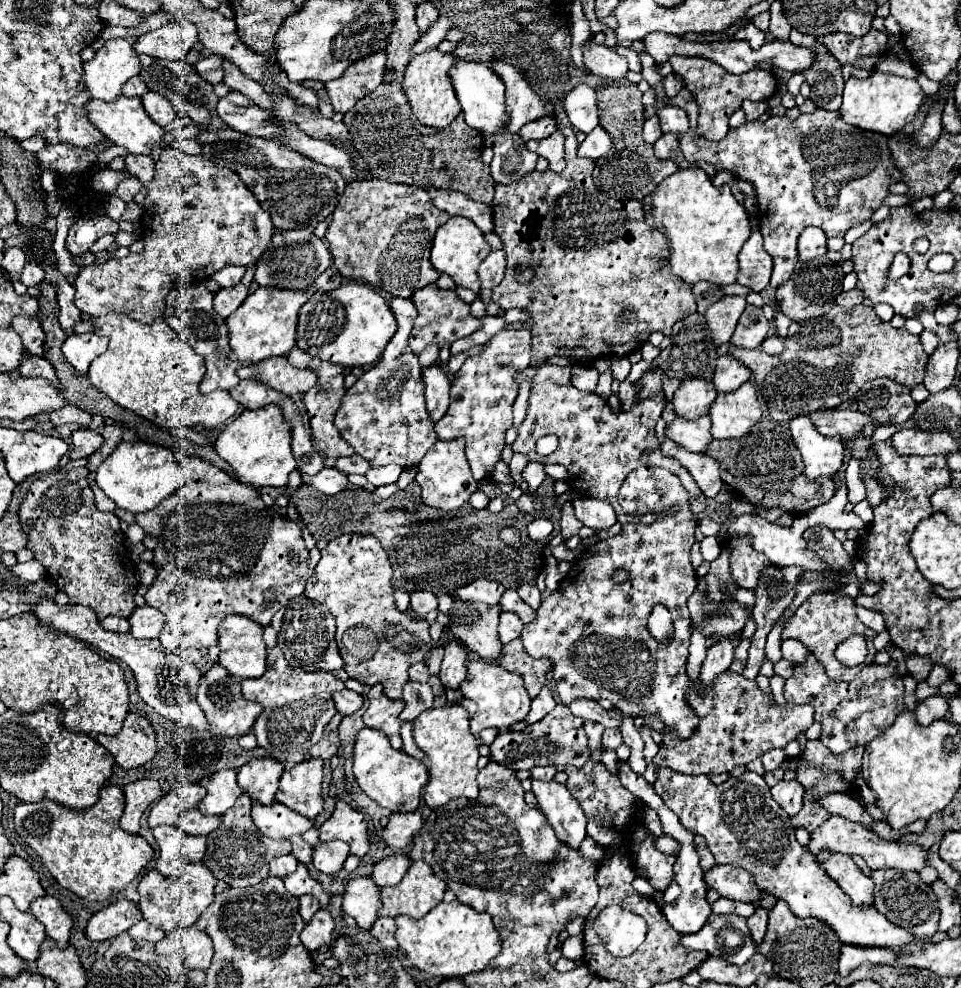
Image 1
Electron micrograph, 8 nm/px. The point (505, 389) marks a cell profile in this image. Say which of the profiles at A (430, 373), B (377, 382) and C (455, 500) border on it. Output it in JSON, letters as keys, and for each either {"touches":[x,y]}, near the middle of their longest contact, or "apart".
{"A":{"touches":[448,400]},"B":{"touches":[435,431]},"C":{"touches":[464,454]}}

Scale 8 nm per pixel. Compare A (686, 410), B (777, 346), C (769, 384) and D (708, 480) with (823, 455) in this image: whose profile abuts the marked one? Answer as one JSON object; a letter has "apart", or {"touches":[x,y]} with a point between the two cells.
{"A":"apart","B":"apart","C":{"touches":[798,416]},"D":"apart"}

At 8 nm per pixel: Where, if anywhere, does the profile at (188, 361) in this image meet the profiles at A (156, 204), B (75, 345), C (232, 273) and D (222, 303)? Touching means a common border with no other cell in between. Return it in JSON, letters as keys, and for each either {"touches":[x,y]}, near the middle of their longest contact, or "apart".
{"A":{"touches":[129,317]},"B":{"touches":[103,352]},"C":"apart","D":"apart"}

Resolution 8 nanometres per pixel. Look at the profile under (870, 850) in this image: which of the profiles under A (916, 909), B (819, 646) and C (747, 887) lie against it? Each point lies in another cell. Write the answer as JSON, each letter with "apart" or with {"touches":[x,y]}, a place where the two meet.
{"A":{"touches":[895,868]},"B":"apart","C":"apart"}

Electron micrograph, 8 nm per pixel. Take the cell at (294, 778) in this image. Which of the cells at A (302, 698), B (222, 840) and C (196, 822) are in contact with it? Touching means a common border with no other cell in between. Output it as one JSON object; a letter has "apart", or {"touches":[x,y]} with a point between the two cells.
{"A":{"touches":[298,763]},"B":"apart","C":"apart"}

